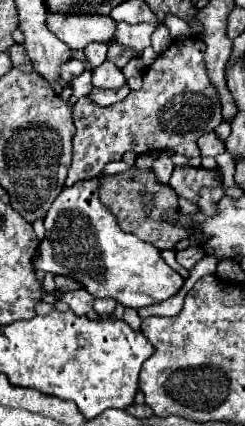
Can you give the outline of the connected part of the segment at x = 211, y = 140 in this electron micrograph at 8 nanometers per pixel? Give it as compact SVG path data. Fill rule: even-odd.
M209 132L209 134L203 134L199 140L197 140L197 146L201 150L201 156L217 156L223 152L223 142L215 136L215 132Z

